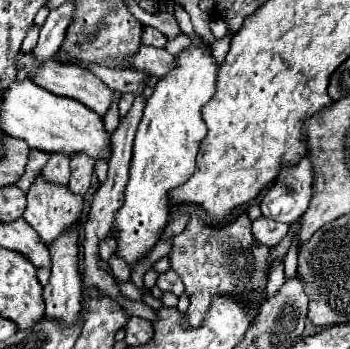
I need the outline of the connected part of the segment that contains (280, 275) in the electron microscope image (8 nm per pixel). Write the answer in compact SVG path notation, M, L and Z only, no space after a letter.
M276 265L270 275L268 275L268 285L266 285L266 293L268 293L268 299L274 297L274 293L280 291L280 287L284 285L284 265Z

